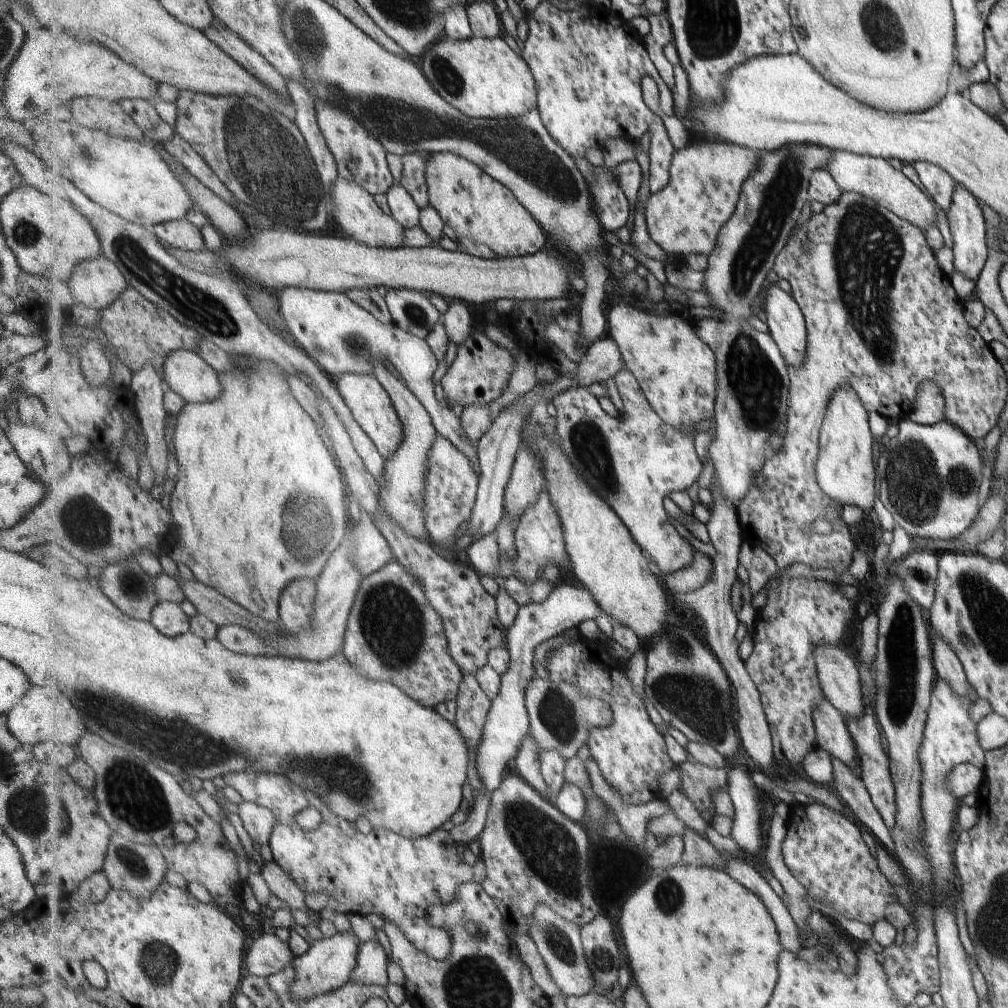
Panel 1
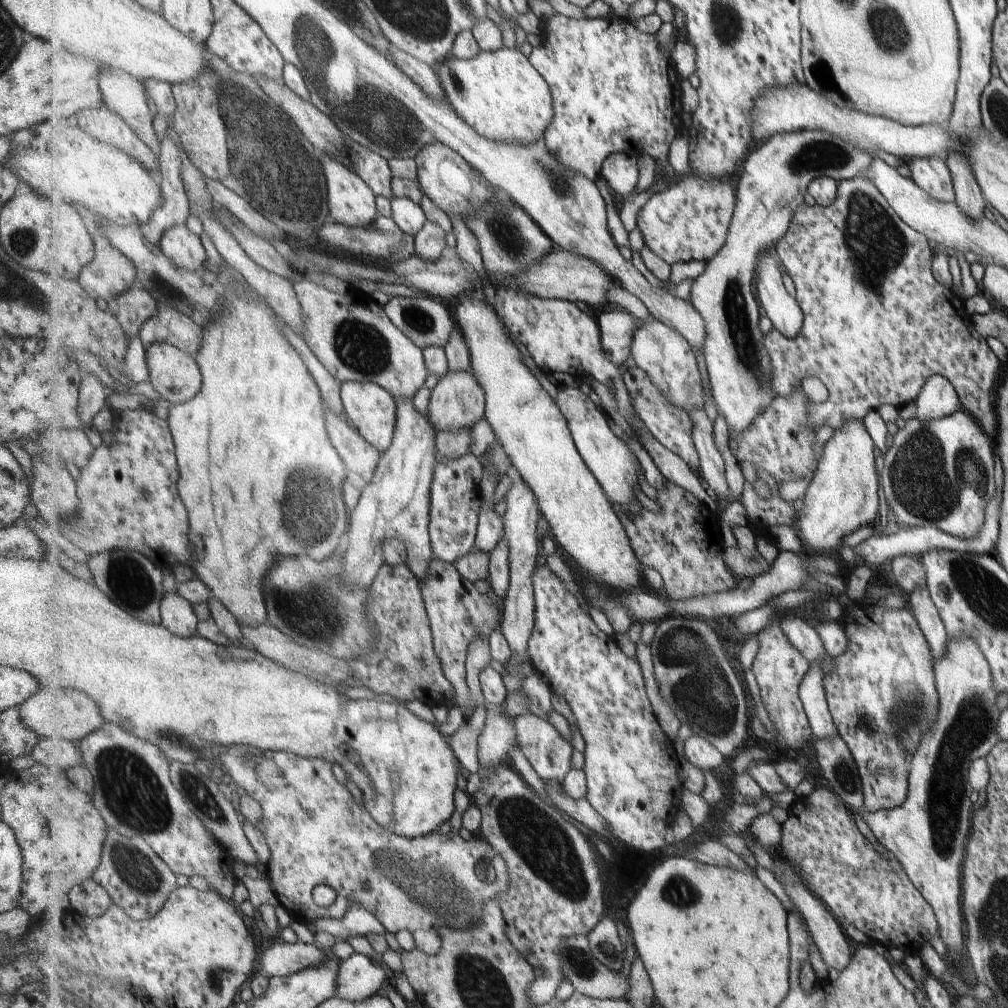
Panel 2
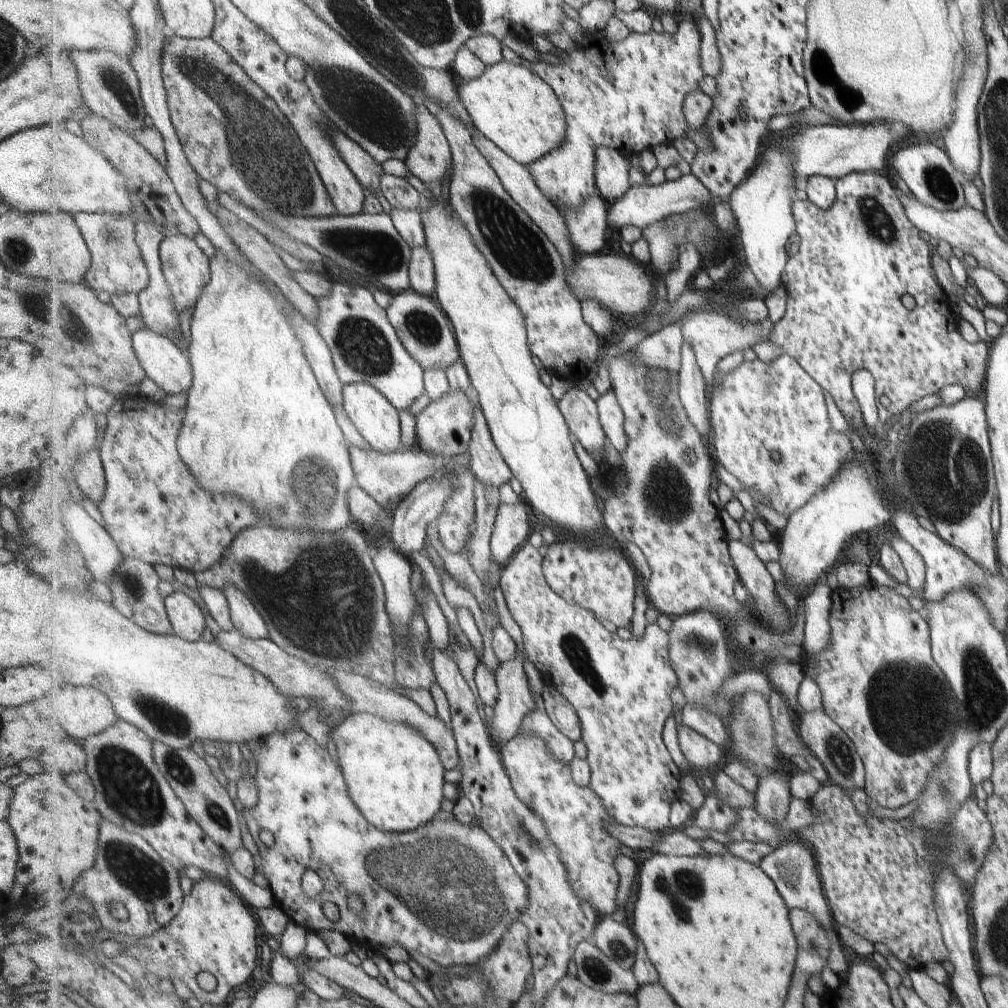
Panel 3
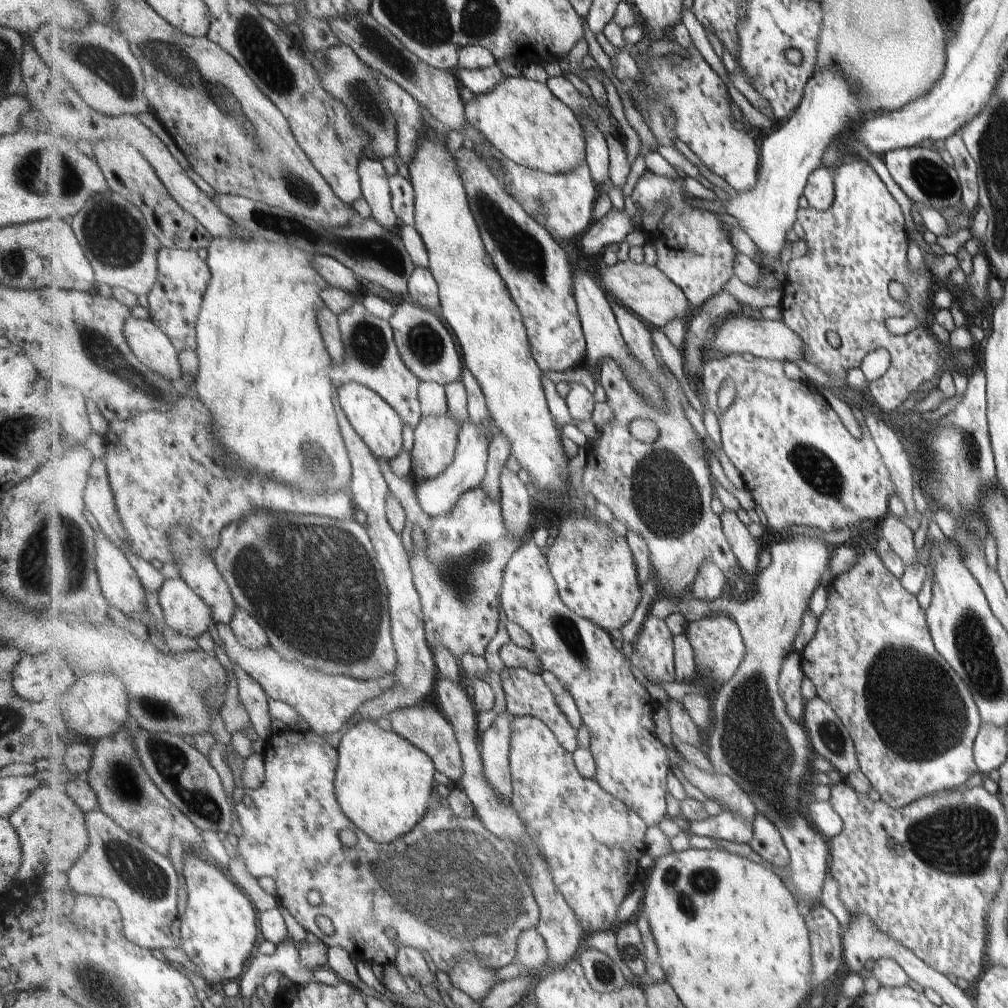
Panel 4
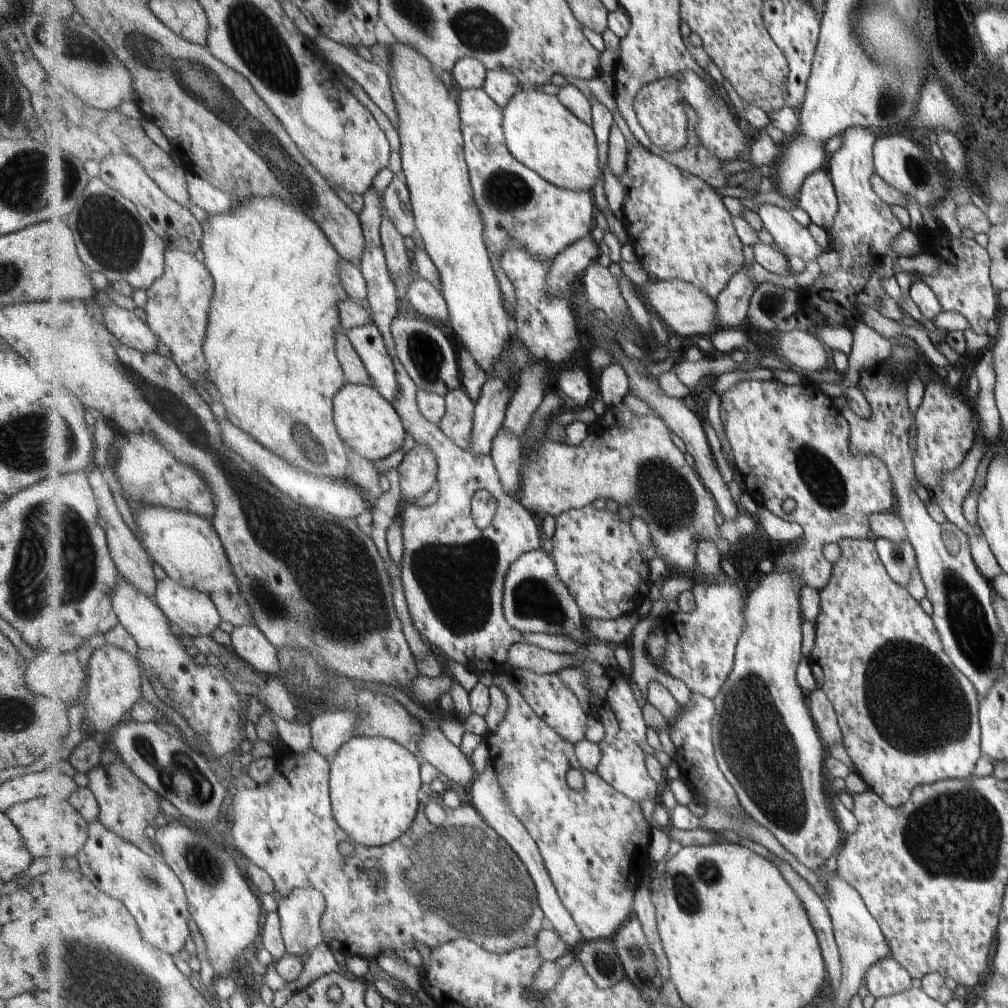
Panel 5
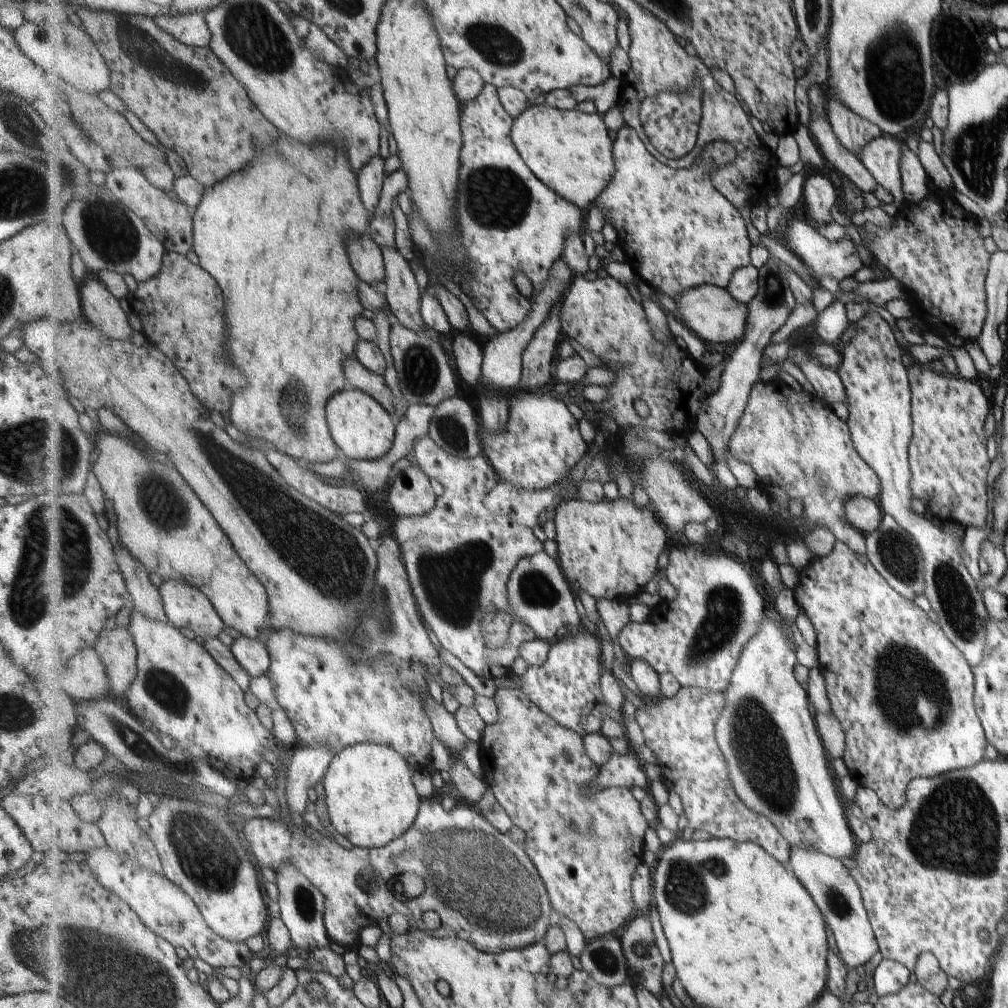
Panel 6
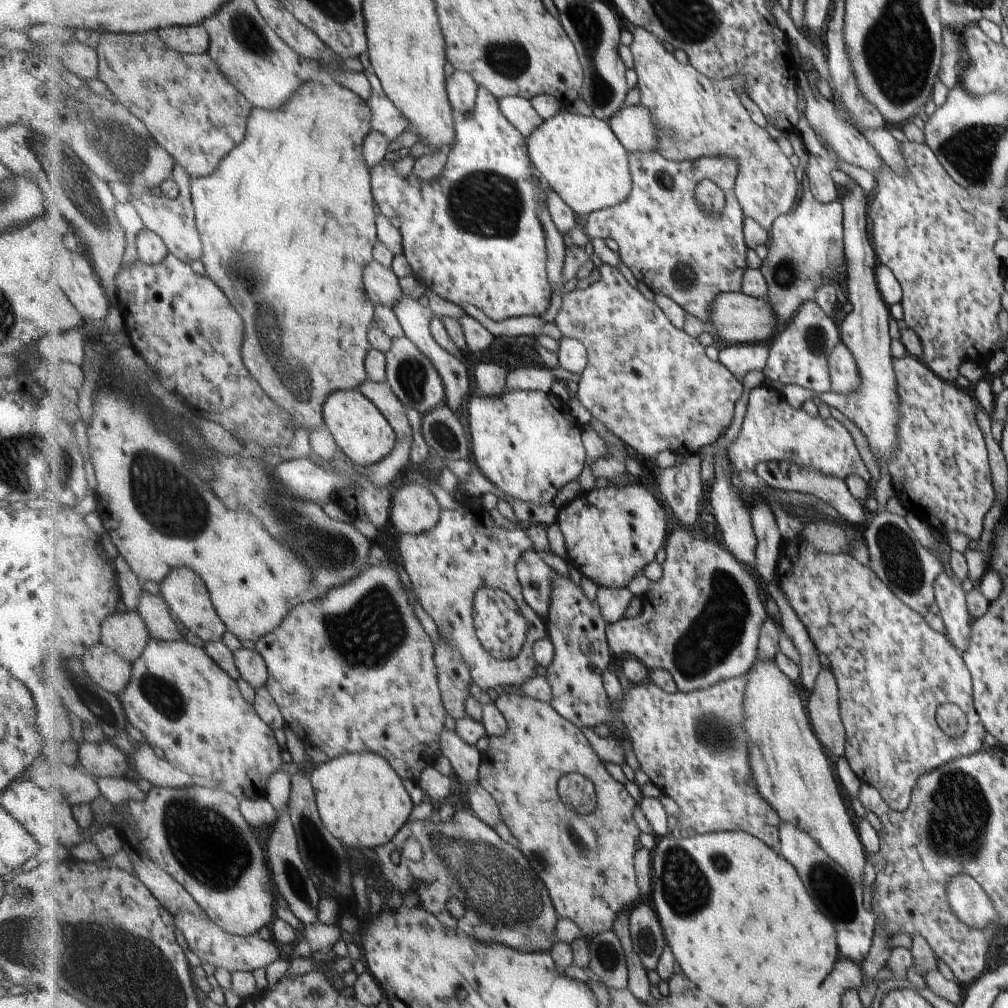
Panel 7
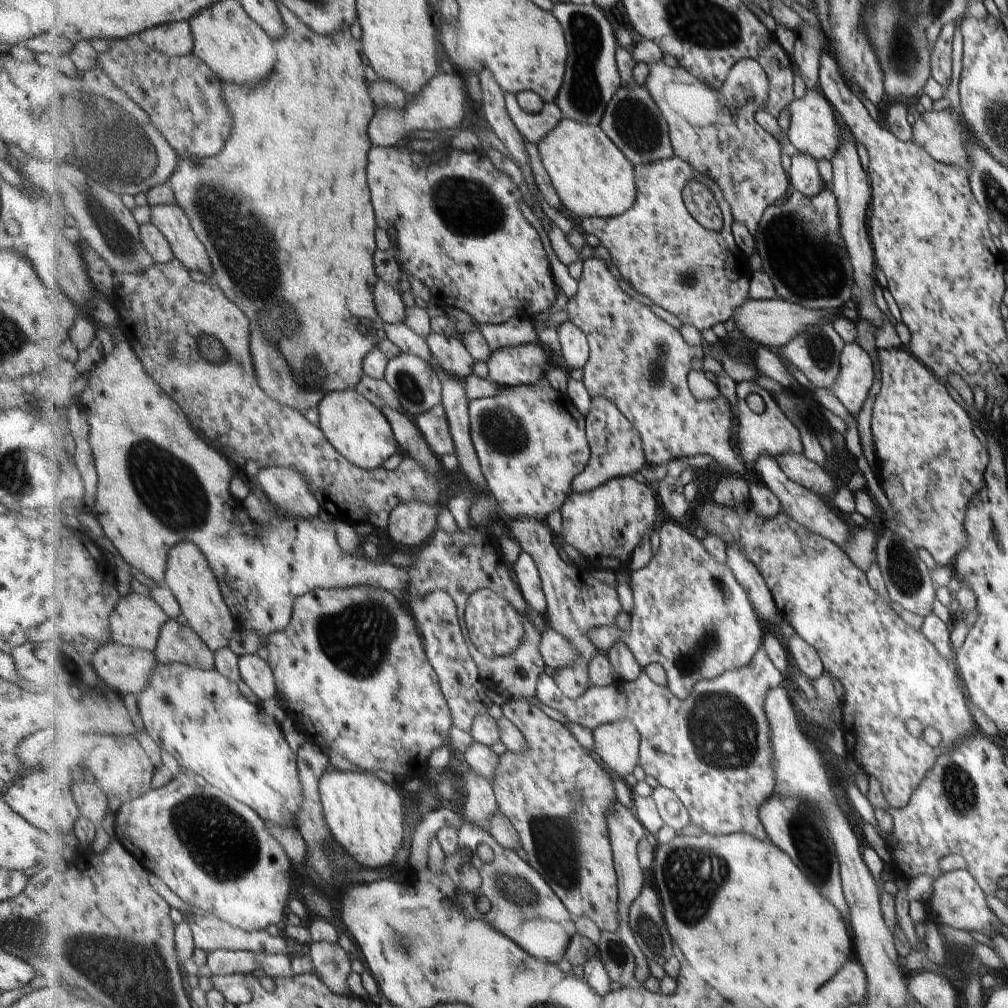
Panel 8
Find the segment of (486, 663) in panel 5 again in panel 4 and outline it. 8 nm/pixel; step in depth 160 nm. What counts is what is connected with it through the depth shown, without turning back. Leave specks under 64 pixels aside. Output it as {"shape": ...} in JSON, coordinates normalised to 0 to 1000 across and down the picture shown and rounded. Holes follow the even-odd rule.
{"shape":[[[475,481],[469,486],[461,487],[456,495],[451,499],[451,502],[442,511],[434,511],[427,514],[427,525],[428,530],[422,532],[424,545],[413,545],[411,542],[409,544],[409,549],[407,550],[407,563],[409,563],[411,569],[411,578],[417,589],[417,594],[419,595],[419,602],[421,605],[421,616],[423,619],[423,632],[425,637],[428,639],[428,644],[431,646],[435,642],[441,642],[446,645],[454,654],[457,651],[461,651],[463,647],[479,651],[483,647],[483,641],[487,639],[487,635],[495,629],[495,617],[498,617],[498,611],[501,611],[498,605],[498,593],[497,588],[500,584],[500,569],[504,563],[505,557],[508,556],[509,551],[523,538],[525,530],[519,531],[508,531],[504,522],[502,521],[500,510],[498,509],[498,498],[488,495],[482,486]]]}

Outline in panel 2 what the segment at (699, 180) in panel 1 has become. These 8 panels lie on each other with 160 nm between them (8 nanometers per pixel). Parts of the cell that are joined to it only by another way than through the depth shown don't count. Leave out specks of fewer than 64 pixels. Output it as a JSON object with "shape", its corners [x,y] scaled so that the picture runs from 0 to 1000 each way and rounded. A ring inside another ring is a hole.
{"shape":[[[685,171],[672,184],[648,193],[634,208],[631,216],[631,222],[637,231],[640,243],[664,264],[667,264],[669,259],[703,260],[722,239],[722,228],[730,206],[729,187],[724,178],[702,180]]]}

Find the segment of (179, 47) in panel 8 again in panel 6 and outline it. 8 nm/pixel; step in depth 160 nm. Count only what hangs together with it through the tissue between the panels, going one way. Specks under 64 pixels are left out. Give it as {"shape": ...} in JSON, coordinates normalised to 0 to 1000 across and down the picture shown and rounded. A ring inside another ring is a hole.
{"shape":[[[189,13],[175,17],[154,17],[153,21],[165,34],[184,43],[188,48],[208,46],[210,32],[201,13]]]}

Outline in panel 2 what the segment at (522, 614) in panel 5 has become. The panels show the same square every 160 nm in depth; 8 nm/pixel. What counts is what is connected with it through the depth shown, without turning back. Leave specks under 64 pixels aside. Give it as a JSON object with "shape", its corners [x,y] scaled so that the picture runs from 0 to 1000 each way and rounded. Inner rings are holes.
{"shape":[[[543,561],[533,562],[528,573],[530,579],[530,588],[532,593],[532,618],[529,624],[524,646],[526,647],[527,659],[530,665],[543,677],[548,684],[549,689],[552,694],[563,704],[566,705],[571,711],[573,721],[579,730],[581,738],[581,744],[579,746],[580,758],[576,761],[580,766],[580,772],[582,772],[582,790],[579,790],[584,794],[584,798],[589,800],[601,813],[603,822],[607,825],[607,831],[614,831],[618,835],[627,839],[628,841],[636,844],[654,843],[658,841],[666,832],[666,820],[671,815],[671,809],[673,804],[677,801],[677,788],[678,777],[674,772],[674,756],[670,756],[666,752],[668,748],[668,738],[664,734],[664,730],[656,724],[654,720],[654,714],[648,706],[648,700],[646,700],[646,694],[644,694],[644,688],[642,688],[642,681],[640,681],[640,673],[638,673],[638,665],[634,661],[634,655],[631,653],[624,653],[616,641],[612,641],[612,633],[609,632],[610,628],[600,629],[598,625],[594,625],[594,621],[588,617],[584,608],[578,605],[578,601],[574,599],[572,591],[566,588],[566,585],[561,581],[561,577],[551,571]]]}

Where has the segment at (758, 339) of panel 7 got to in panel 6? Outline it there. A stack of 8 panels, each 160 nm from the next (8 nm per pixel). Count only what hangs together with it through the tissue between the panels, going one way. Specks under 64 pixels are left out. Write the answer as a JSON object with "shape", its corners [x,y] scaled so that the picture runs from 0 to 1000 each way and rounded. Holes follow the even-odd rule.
{"shape":[[[694,283],[674,292],[669,300],[672,302],[674,313],[678,317],[677,321],[684,325],[689,333],[692,333],[695,338],[703,337],[703,339],[723,341],[723,339],[735,337],[740,331],[743,305],[727,296],[722,286]]]}

